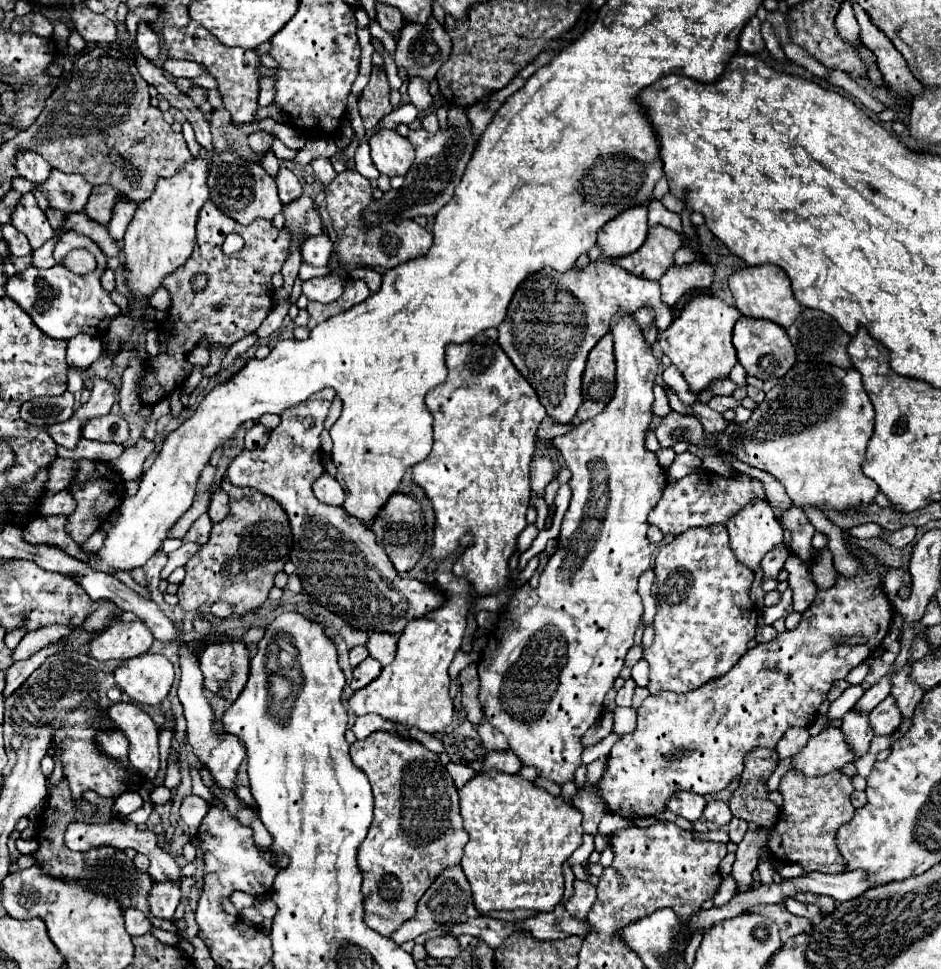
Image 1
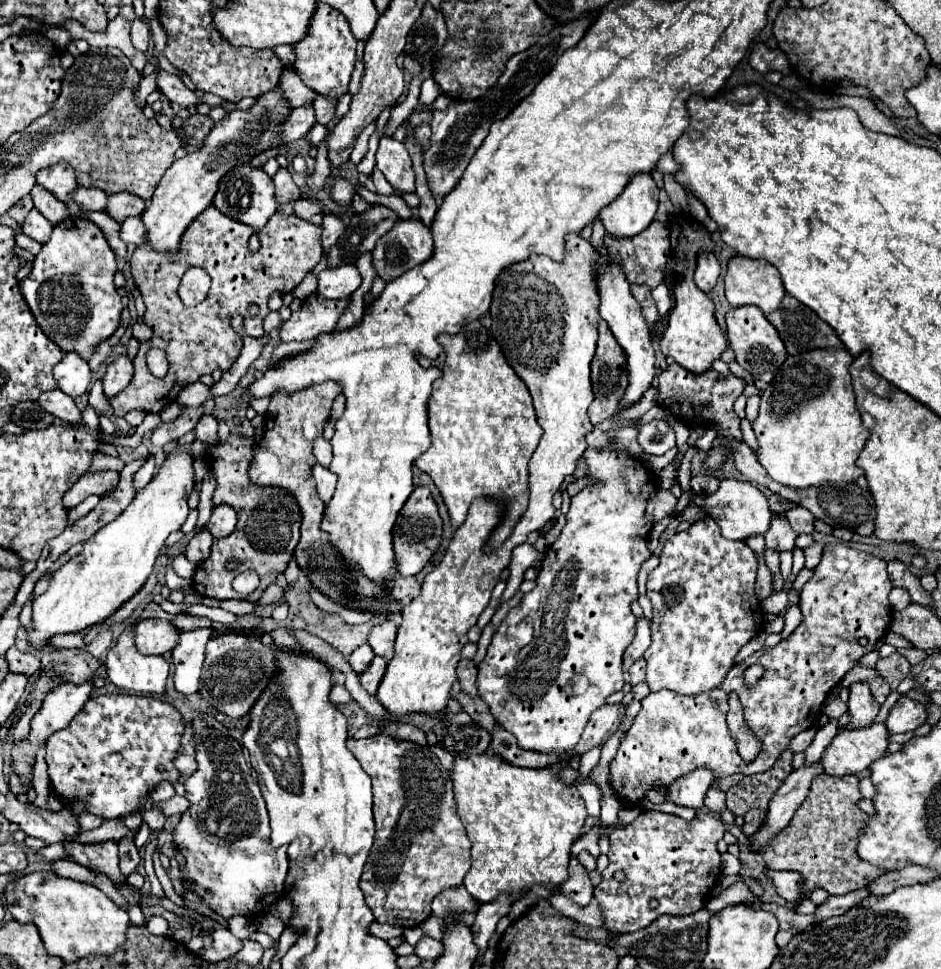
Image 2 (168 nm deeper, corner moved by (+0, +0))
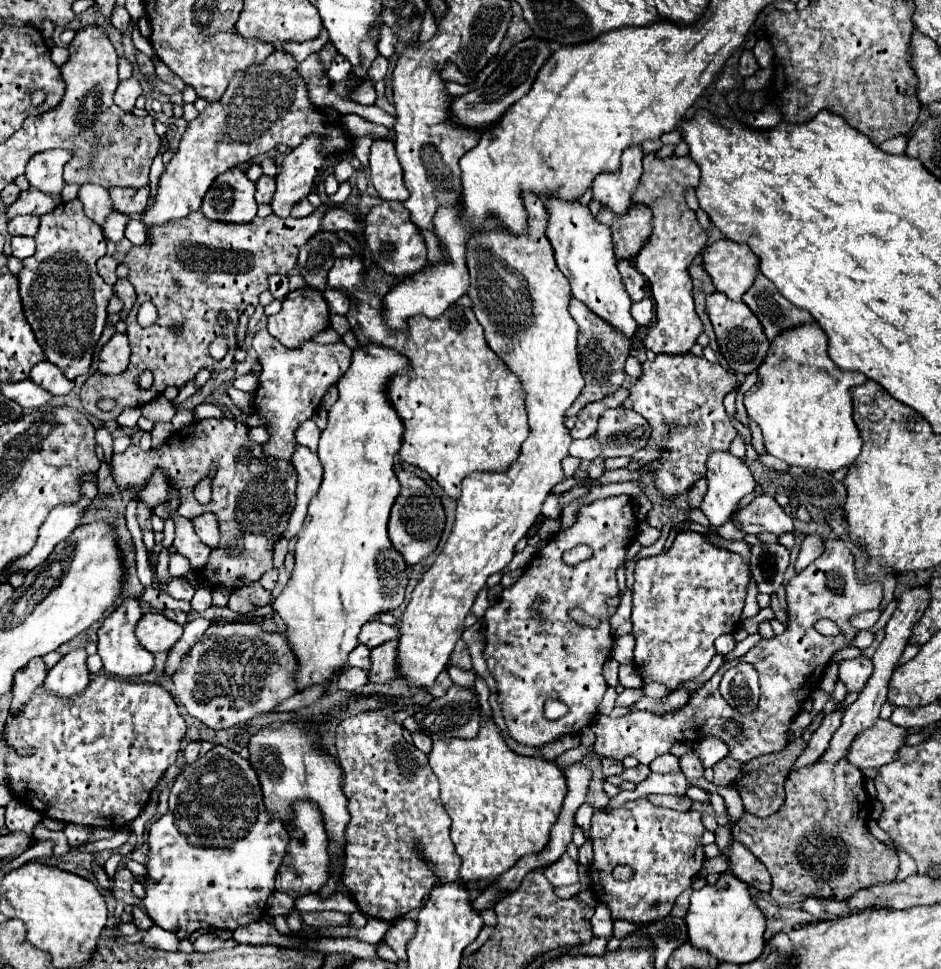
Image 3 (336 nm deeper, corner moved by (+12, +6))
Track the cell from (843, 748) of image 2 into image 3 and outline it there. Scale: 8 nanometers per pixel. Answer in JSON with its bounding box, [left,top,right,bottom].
[848,720,906,770]

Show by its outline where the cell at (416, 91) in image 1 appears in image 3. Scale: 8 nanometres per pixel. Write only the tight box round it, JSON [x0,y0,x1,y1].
[378,24,396,58]

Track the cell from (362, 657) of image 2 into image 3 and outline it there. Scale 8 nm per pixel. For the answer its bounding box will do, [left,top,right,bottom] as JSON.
[348,644,370,670]

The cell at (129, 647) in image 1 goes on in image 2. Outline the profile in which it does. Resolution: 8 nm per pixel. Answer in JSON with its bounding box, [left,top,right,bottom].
[132,618,178,654]

